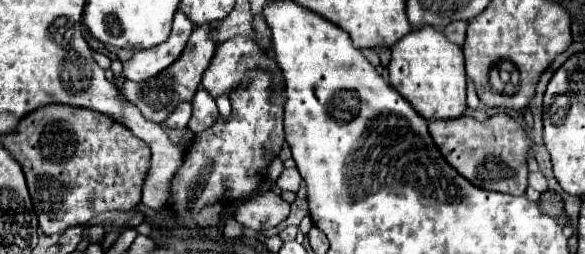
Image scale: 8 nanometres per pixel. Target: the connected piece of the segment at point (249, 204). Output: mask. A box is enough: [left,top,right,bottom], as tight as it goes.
[233,192,289,232]

